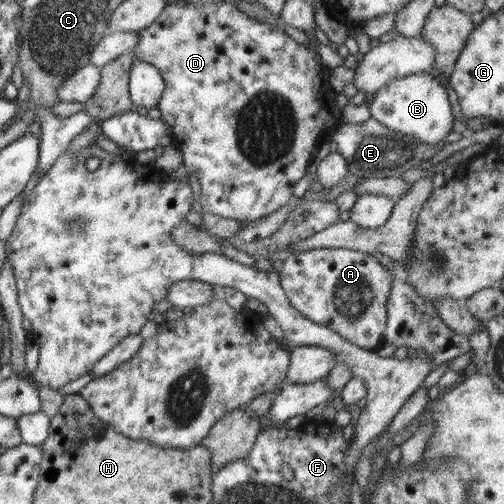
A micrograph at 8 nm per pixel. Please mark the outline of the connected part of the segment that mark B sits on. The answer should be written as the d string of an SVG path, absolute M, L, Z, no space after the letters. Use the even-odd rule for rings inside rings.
M429 73L392 80L373 94L369 109L371 117L386 125L386 128L410 135L430 148L436 148L440 142L444 142L454 124L446 88L440 84L439 78Z

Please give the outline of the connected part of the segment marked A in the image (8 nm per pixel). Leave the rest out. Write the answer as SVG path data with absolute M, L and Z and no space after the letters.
M315 248L304 252L293 252L278 271L280 283L289 303L308 320L331 328L344 340L370 351L376 349L384 341L387 314L386 303L390 292L394 273L378 263L376 255L348 248Z

